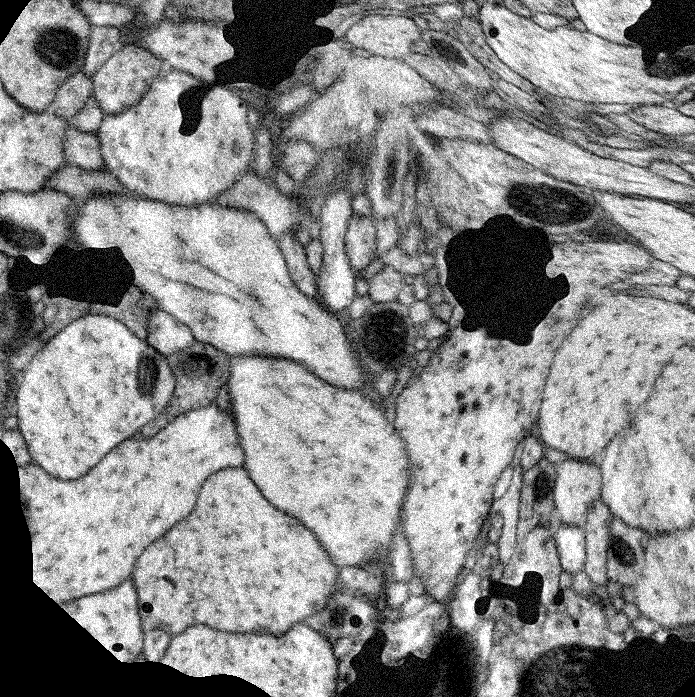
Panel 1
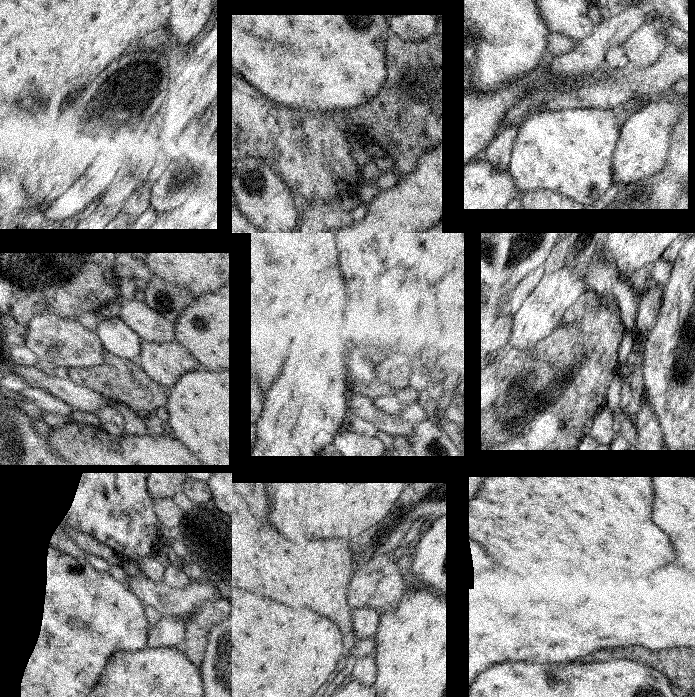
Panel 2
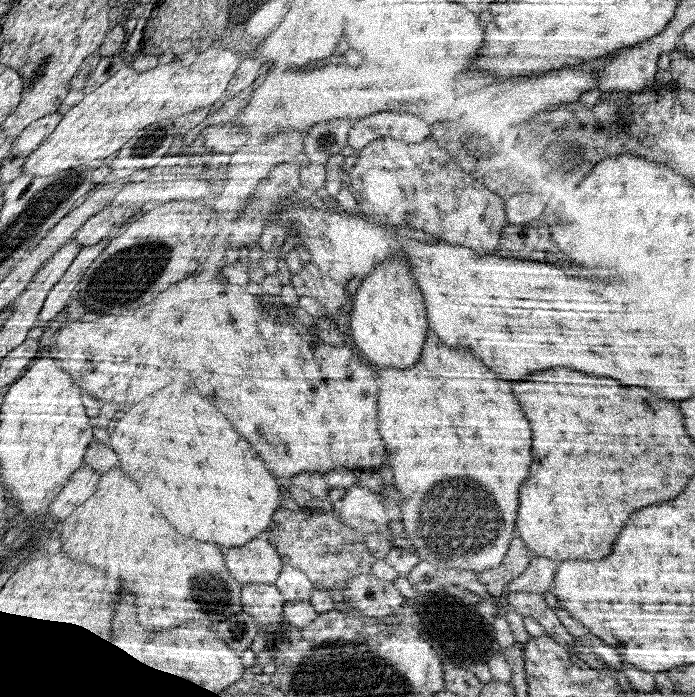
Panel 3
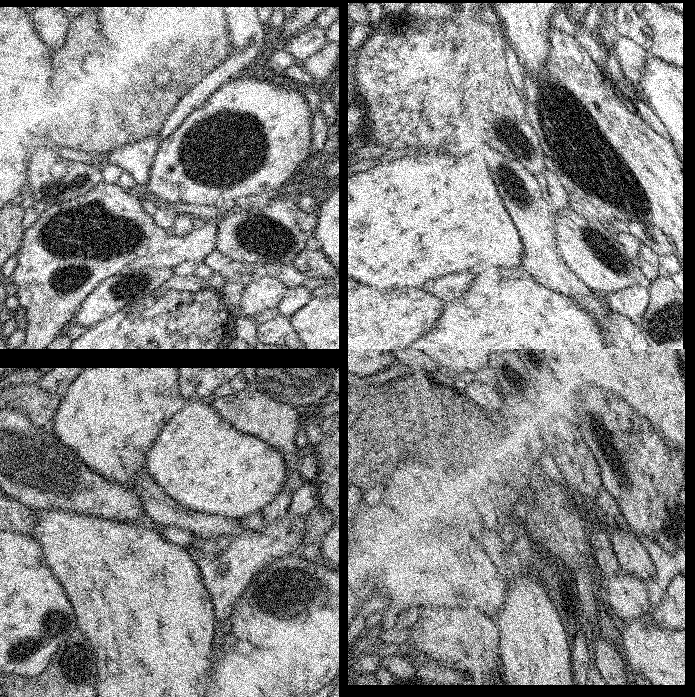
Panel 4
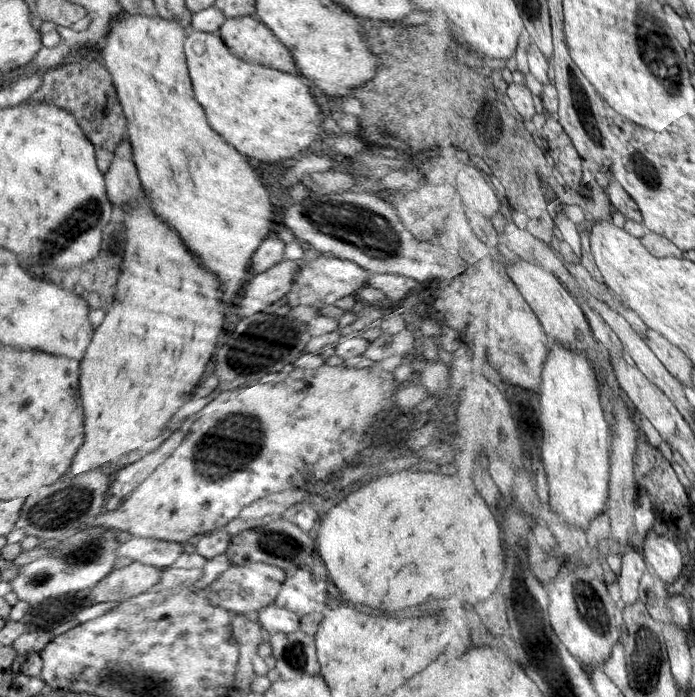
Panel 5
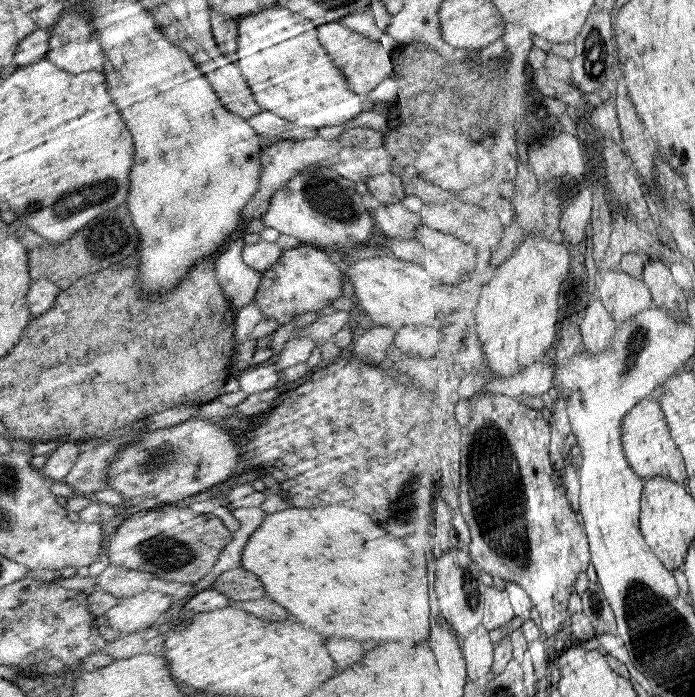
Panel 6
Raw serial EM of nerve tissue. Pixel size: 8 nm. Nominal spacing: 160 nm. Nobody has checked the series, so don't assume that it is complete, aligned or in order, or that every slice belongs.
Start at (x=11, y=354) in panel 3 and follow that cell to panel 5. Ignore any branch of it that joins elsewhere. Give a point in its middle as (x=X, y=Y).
(x=664, y=557)

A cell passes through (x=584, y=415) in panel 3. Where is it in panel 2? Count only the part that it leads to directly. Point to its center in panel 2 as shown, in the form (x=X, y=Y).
(x=573, y=512)

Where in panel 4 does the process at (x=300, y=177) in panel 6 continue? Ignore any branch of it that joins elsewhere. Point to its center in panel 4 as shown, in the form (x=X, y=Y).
(x=291, y=602)

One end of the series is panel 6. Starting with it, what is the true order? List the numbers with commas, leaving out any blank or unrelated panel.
6, 4, 5, 1, 2, 3

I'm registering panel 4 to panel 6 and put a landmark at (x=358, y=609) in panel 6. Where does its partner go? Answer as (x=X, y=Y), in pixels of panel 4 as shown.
(x=421, y=253)

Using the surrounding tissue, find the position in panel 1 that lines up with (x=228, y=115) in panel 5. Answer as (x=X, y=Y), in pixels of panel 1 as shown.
(x=167, y=178)

